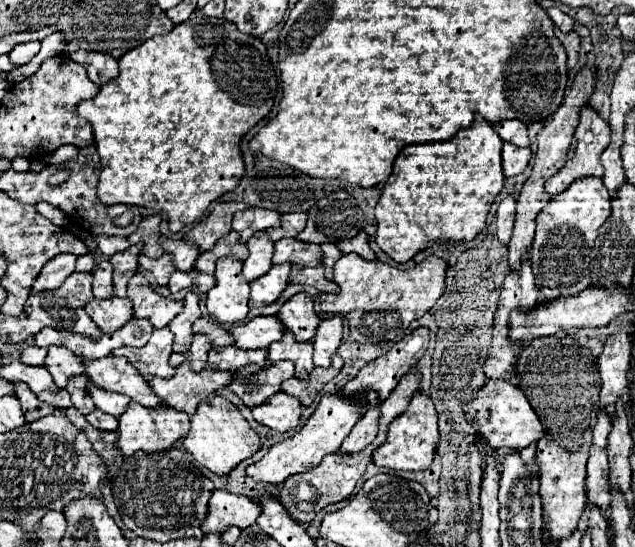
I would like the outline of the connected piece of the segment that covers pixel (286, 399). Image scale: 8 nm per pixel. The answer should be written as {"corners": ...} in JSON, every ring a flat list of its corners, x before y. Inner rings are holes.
{"corners":[[278,391,274,397,270,397,264,405,252,409,254,419,260,425,266,425,274,431,292,431,300,427,300,417,302,417,302,405,296,397,286,395]]}

